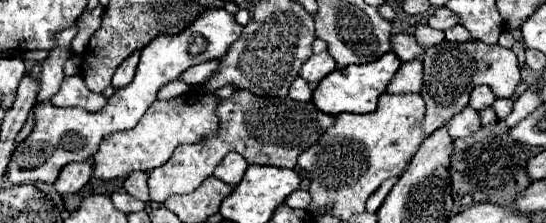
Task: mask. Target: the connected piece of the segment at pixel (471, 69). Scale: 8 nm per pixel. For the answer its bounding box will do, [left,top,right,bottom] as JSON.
[422,41,520,135]

